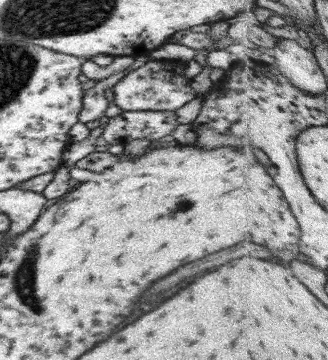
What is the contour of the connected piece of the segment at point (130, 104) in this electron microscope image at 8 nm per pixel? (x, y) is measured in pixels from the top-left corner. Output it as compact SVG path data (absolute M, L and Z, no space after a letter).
M153 60L127 73L112 88L115 94L114 104L125 112L139 111L175 111L196 97L190 79L185 77L183 60Z

